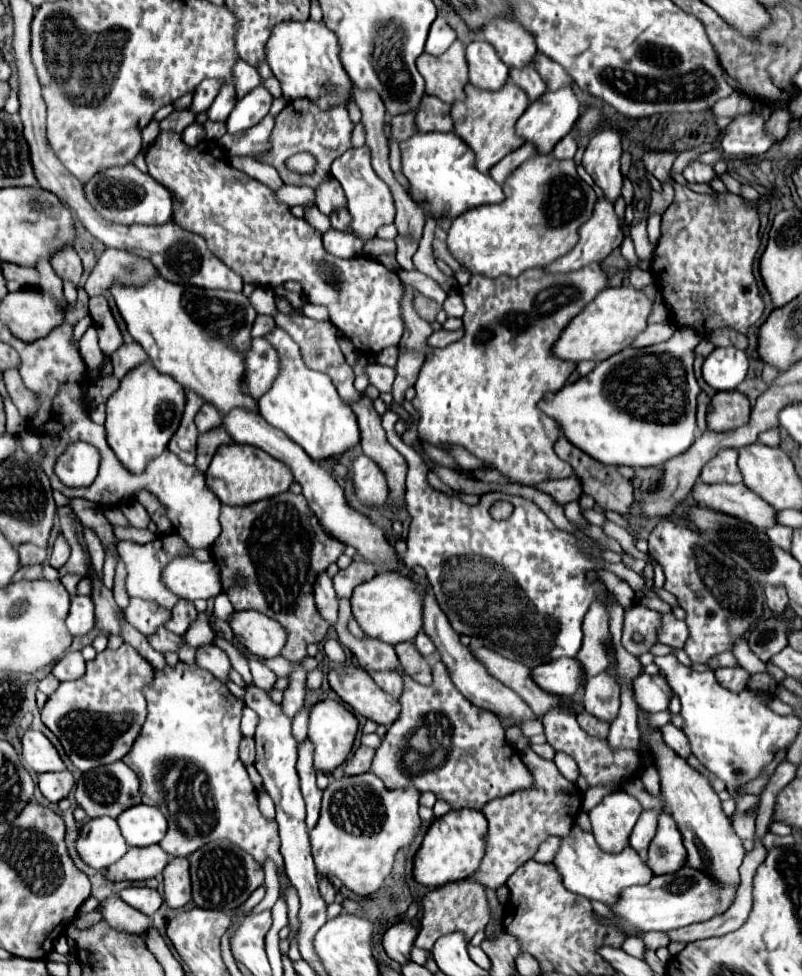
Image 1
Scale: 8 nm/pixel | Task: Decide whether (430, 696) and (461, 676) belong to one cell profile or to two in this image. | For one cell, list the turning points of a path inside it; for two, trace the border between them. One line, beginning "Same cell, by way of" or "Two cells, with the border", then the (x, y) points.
Two cells, with the border (437, 659), (440, 659), (447, 668), (452, 684), (471, 703), (483, 709), (488, 709), (498, 716)

